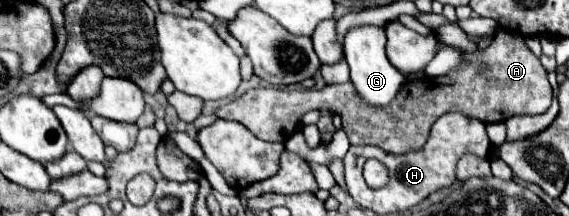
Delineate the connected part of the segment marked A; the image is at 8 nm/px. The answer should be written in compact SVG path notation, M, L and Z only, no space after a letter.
M500 29L492 45L478 53L466 53L470 63L484 63L488 69L480 71L474 65L452 69L444 77L422 77L404 83L392 105L376 109L360 101L352 83L326 85L320 91L286 91L286 89L250 89L230 105L216 111L220 119L238 121L248 127L258 139L286 141L302 127L304 113L312 109L330 109L342 117L342 127L350 145L376 145L388 153L408 153L422 149L430 127L438 117L458 111L485 124L503 122L517 115L544 113L552 103L552 87L548 73L540 59L528 49L522 35Z

